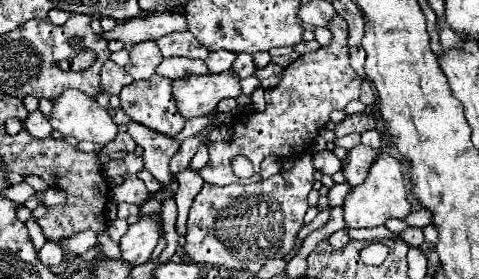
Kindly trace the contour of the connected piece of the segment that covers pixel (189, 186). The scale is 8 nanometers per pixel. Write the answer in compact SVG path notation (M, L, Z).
M184 170L182 174L176 176L178 180L178 190L174 194L174 200L178 204L178 220L176 220L176 232L180 236L186 234L186 218L188 218L188 208L192 204L192 198L196 196L196 192L202 188L204 180L200 178L198 170Z

